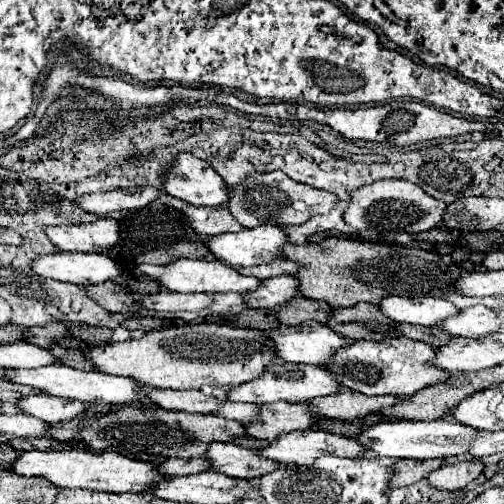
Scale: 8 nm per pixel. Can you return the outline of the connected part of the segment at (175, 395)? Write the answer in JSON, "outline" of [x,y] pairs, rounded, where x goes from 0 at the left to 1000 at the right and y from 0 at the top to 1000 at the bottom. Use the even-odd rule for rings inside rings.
{"outline":[[[304,772],[292,792],[300,792],[300,800],[308,800],[312,808],[367,819],[431,819],[435,808],[435,796],[427,796],[427,788],[415,788],[391,772]]]}

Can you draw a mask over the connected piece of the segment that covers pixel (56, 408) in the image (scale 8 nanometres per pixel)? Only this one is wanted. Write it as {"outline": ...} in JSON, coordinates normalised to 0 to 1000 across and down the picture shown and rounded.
{"outline":[[[97,784],[42,788],[30,796],[30,808],[42,819],[62,823],[69,831],[81,831],[89,839],[133,835],[133,831],[145,831],[145,827],[173,815],[169,800],[153,800],[141,792],[113,792],[113,788],[97,788]]]}

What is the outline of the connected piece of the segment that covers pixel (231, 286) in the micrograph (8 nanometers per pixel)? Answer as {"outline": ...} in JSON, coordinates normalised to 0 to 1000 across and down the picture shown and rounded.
{"outline":[[[351,514],[327,526],[312,562],[355,581],[486,581],[514,565],[510,554],[486,550],[438,518],[403,514]]]}

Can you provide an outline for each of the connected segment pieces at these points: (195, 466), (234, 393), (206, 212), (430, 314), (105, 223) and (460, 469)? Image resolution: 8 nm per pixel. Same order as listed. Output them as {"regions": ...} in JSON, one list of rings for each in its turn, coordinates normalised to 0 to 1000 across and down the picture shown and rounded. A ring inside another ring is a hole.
{"regions":[[[[403,907],[395,911],[327,911],[323,919],[312,923],[312,935],[319,935],[331,946],[343,942],[383,942],[391,935],[415,935],[415,919],[407,919]]],[[[562,712],[542,716],[534,728],[526,728],[526,740],[502,756],[478,760],[474,768],[462,768],[450,776],[454,796],[482,796],[482,800],[542,800],[542,796],[573,796],[573,800],[601,800],[625,788],[661,784],[677,772],[665,744],[653,740],[641,728],[629,724],[605,724],[605,720],[565,720]]],[[[387,411],[363,415],[371,442],[399,466],[438,466],[450,458],[478,458],[482,450],[462,435],[450,411]]],[[[764,589],[748,605],[752,617],[788,637],[788,641],[815,641],[815,645],[839,645],[855,649],[867,645],[871,633],[887,633],[891,625],[903,625],[911,613],[867,589]]],[[[212,431],[169,446],[85,450],[85,458],[117,498],[204,502],[236,478],[236,442]]],[[[915,915],[907,923],[879,923],[867,935],[851,938],[847,954],[867,970],[923,970],[935,954],[942,954],[958,935],[958,915]]]]}

